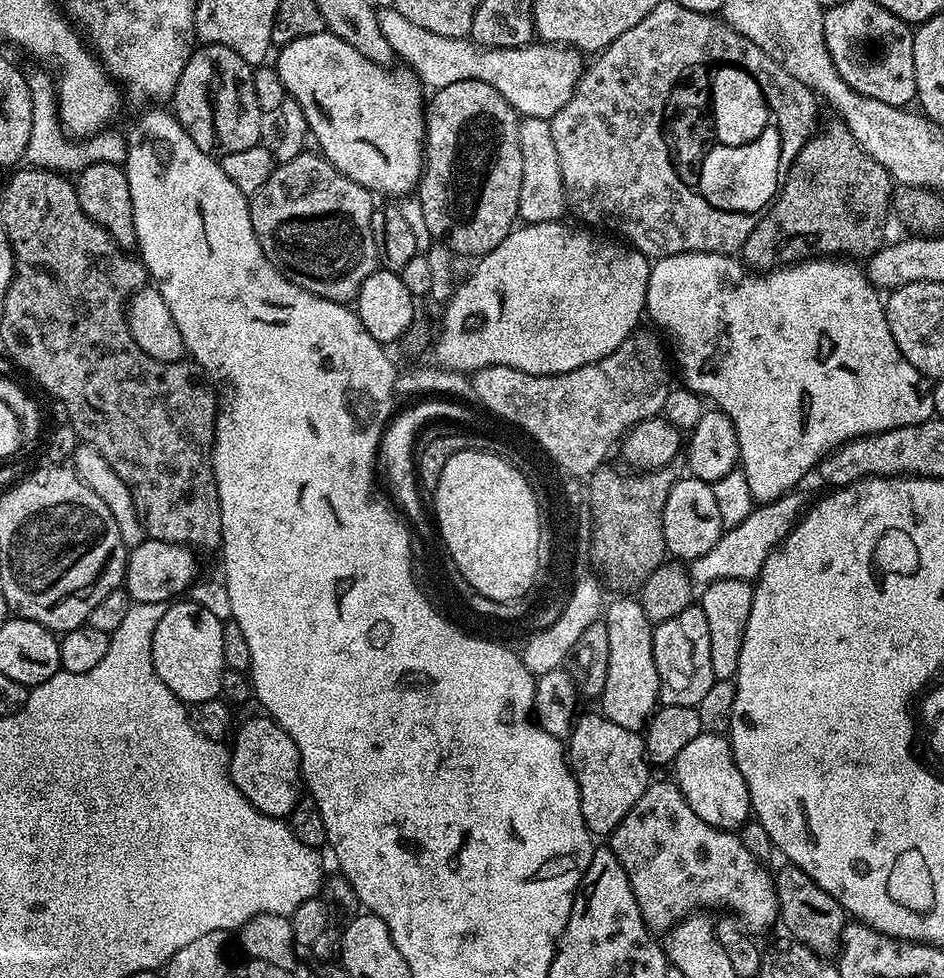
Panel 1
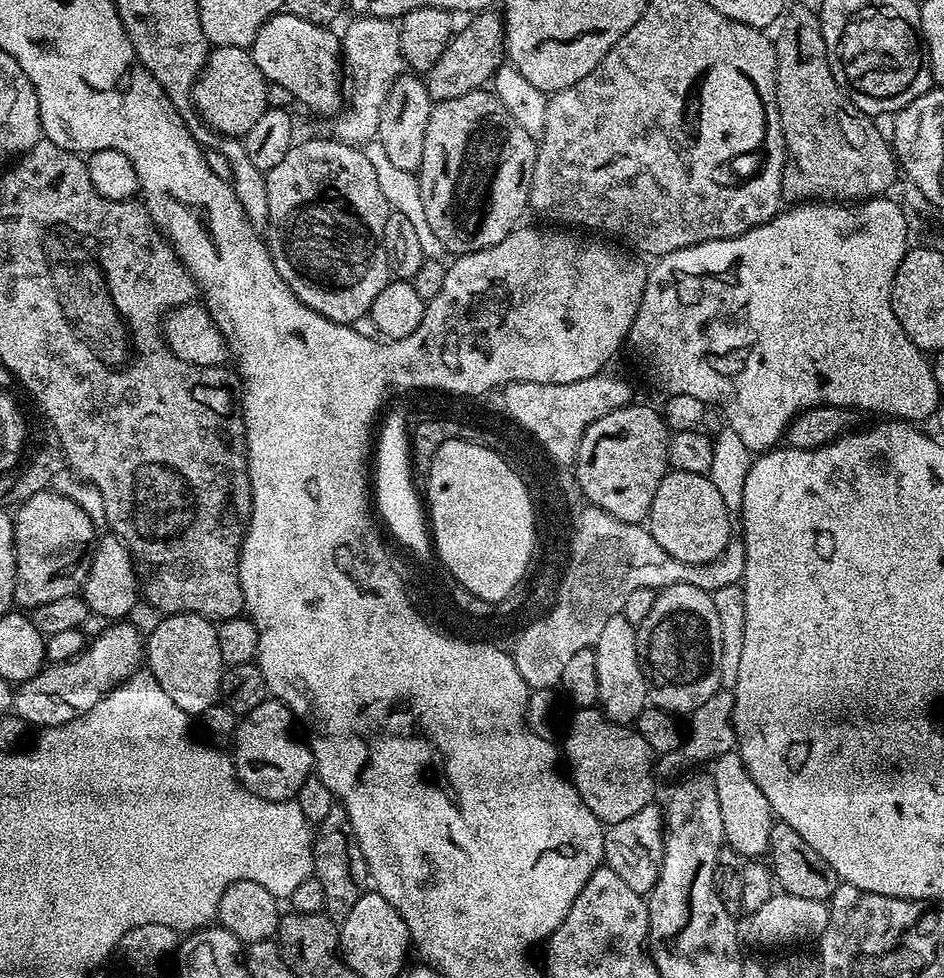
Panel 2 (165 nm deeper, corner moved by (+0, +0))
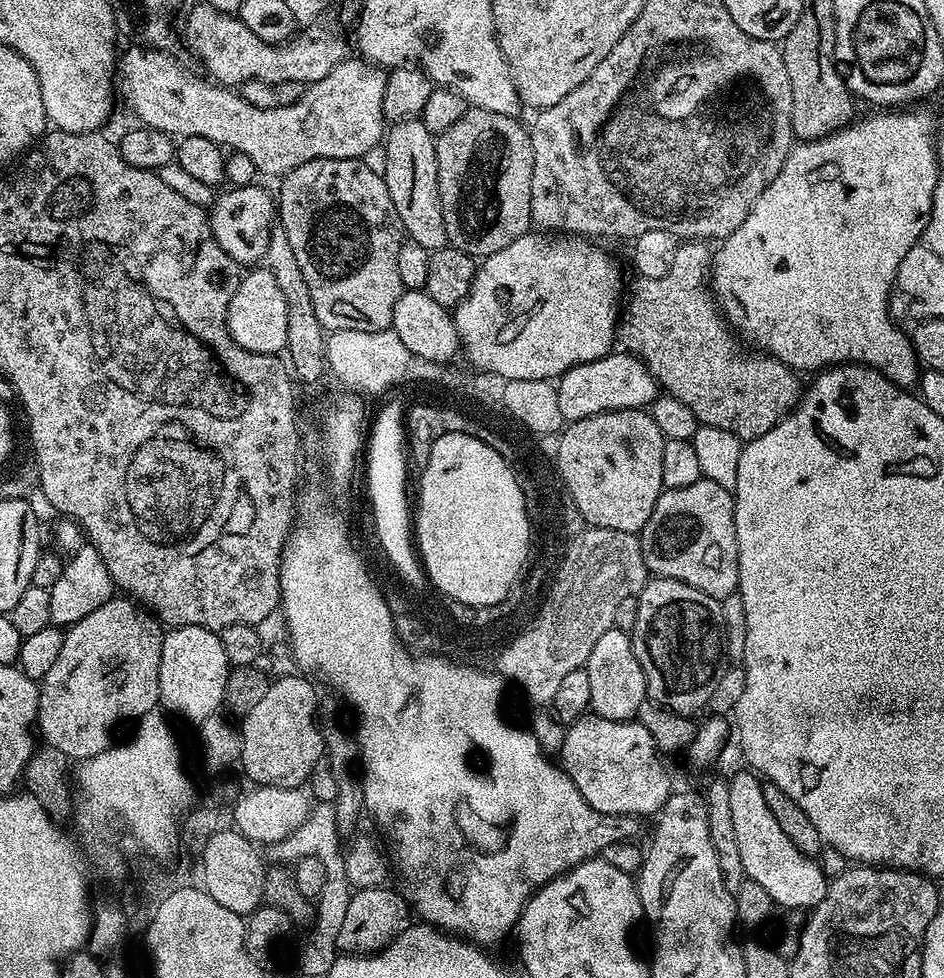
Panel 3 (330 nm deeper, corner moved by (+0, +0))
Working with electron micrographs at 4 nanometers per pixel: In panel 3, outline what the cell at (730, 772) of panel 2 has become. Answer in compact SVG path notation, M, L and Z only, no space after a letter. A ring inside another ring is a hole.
M743 770L730 776L728 789L730 790L730 814L734 817L734 835L738 838L738 850L742 854L742 866L747 879L758 882L767 894L770 894L773 905L784 908L804 908L811 910L816 907L828 889L829 877L819 868L813 857L800 852L794 842L786 838L786 833L778 826L777 819L770 812L763 797L763 783L761 777L751 770Z

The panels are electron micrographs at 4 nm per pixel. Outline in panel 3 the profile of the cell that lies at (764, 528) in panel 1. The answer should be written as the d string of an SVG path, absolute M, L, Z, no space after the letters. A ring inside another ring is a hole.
M591 526L585 531L587 535L571 548L568 560L565 560L564 567L560 569L559 580L556 580L551 600L548 600L547 607L544 607L543 615L540 616L540 623L536 624L523 640L517 640L516 644L504 653L504 672L511 673L511 676L520 680L519 684L524 684L522 690L525 697L529 701L532 699L531 703L536 706L551 705L562 677L570 674L570 670L578 670L587 665L590 650L594 650L594 642L598 642L598 638L602 638L602 634L606 634L606 630L612 627L618 602L622 602L622 598L639 596L650 579L648 567L640 553L640 538L637 533Z

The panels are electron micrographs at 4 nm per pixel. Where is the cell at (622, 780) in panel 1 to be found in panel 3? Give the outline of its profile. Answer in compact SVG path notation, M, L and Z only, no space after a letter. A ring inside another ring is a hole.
M585 714L567 725L562 750L558 754L559 767L572 779L574 786L578 786L578 794L582 794L586 802L590 802L593 812L641 818L655 817L674 791L672 780L660 759L661 753L654 738L650 738L650 730L646 730L646 726L642 726L635 719L611 720L595 714Z

